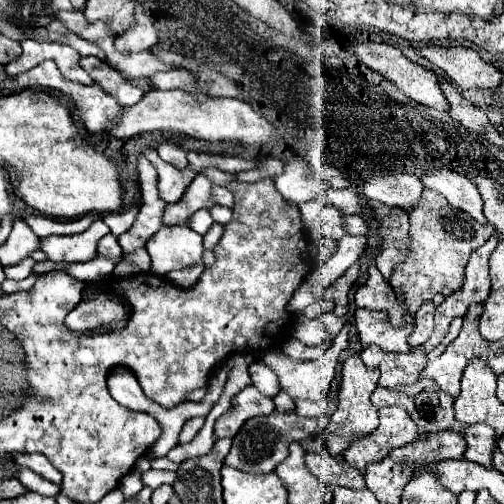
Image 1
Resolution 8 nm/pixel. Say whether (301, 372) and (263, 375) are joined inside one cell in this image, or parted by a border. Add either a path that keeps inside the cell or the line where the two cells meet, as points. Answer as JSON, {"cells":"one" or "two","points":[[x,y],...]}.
{"cells":"two","points":[[261,358],[266,362],[266,365],[269,365],[270,367],[272,367],[272,369],[274,369],[275,374],[278,376],[281,388]]}

